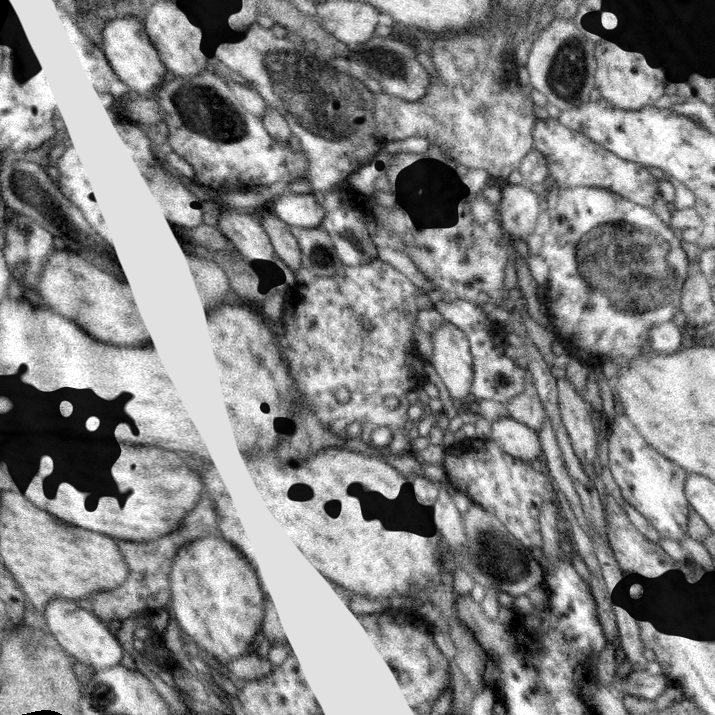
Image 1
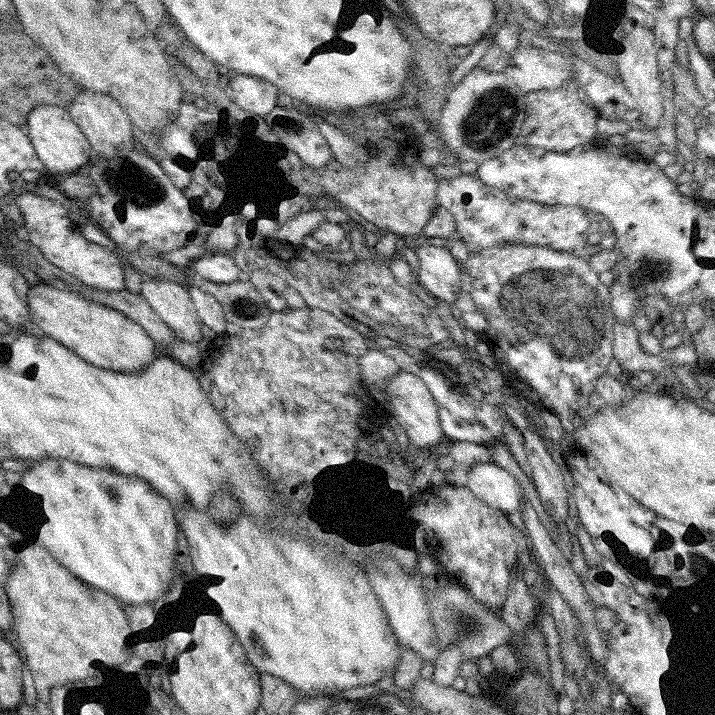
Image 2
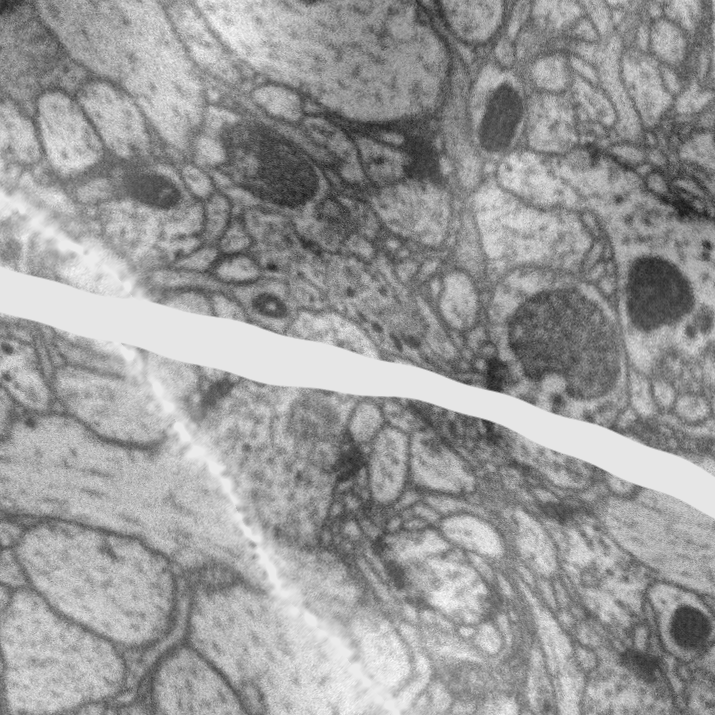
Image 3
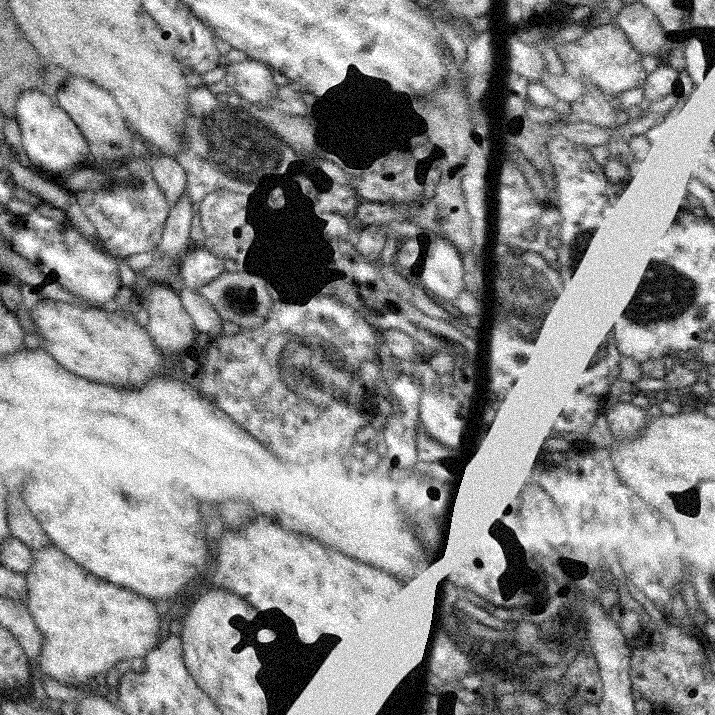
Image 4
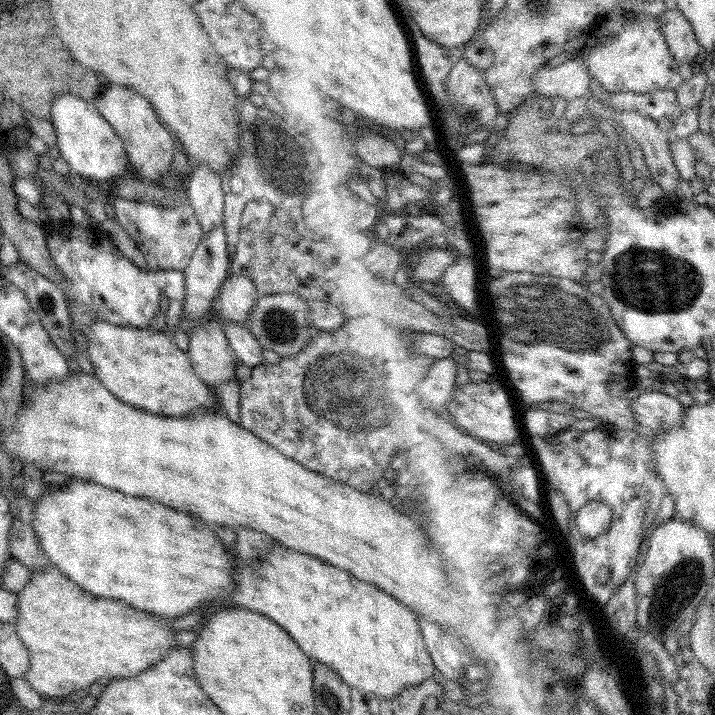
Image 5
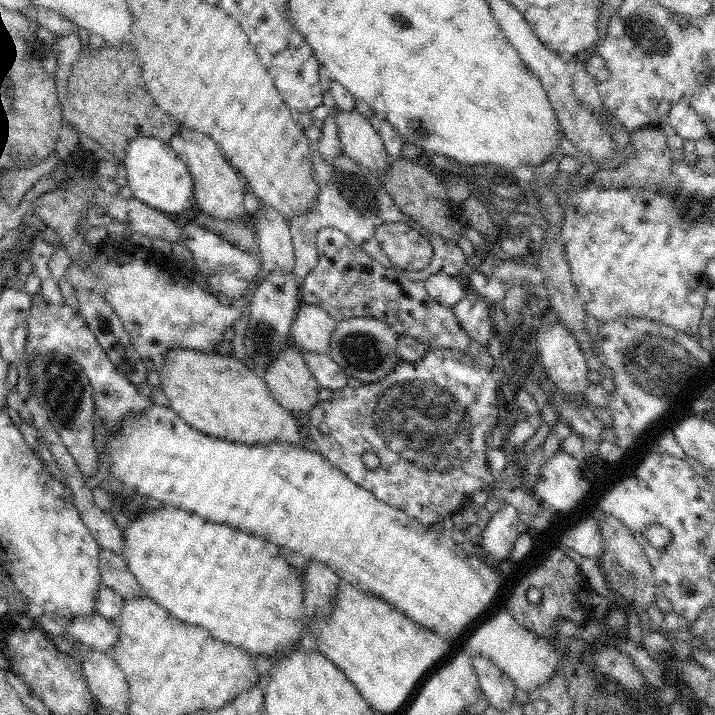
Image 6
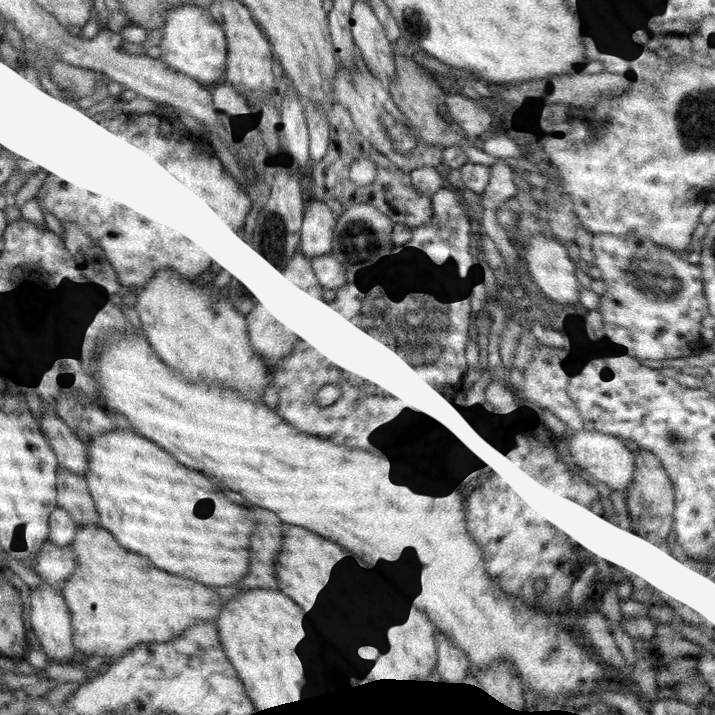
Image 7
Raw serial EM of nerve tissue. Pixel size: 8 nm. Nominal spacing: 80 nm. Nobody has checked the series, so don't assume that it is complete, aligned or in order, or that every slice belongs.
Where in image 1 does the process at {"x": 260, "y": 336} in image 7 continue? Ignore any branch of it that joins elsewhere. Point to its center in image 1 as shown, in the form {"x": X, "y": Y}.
{"x": 243, "y": 230}

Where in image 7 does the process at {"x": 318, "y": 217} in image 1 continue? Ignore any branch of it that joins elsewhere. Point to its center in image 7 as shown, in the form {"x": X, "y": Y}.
{"x": 317, "y": 231}

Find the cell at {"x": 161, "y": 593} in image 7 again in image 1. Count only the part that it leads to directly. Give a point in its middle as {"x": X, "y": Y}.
{"x": 54, "y": 559}

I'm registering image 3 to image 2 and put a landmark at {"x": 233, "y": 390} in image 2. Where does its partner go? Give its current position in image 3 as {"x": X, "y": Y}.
{"x": 223, "y": 440}

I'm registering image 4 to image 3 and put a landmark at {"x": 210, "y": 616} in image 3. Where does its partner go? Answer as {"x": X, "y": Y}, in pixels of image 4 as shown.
{"x": 235, "y": 543}

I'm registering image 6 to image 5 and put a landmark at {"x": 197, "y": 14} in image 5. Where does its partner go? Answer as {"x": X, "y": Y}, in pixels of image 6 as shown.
{"x": 262, "y": 56}

